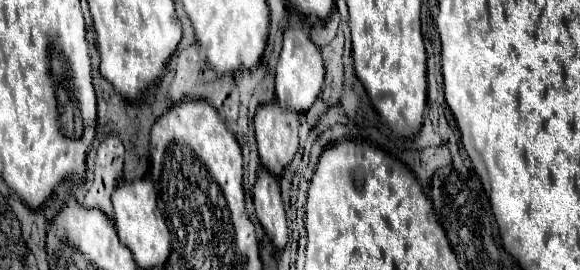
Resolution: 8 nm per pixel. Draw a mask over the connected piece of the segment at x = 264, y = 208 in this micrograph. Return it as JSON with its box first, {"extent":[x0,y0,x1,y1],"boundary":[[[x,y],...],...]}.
{"extent":[253,172,287,250],"boundary":[[[259,172],[257,182],[253,186],[253,204],[255,204],[255,216],[267,236],[271,238],[273,246],[277,250],[285,248],[287,244],[287,220],[285,220],[285,208],[281,202],[279,182],[269,176],[269,172]]]}

